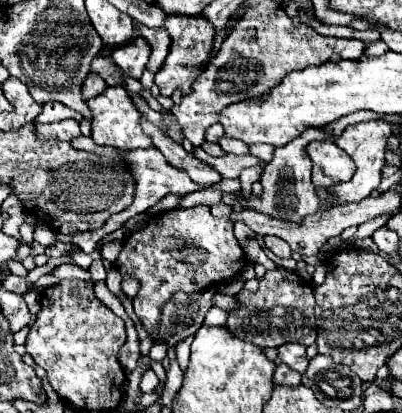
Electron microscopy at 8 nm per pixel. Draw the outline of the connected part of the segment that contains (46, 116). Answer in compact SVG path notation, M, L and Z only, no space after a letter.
M46 102L42 106L42 112L36 116L36 122L60 122L60 120L66 120L66 118L72 118L78 122L83 120L80 113L70 110L68 106L62 106L58 102Z

